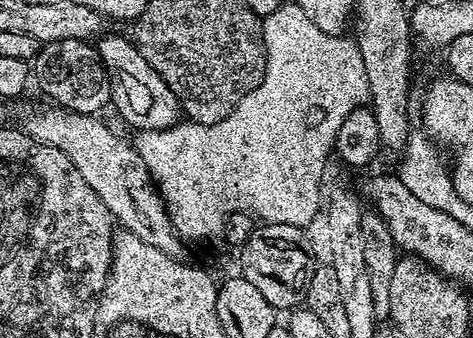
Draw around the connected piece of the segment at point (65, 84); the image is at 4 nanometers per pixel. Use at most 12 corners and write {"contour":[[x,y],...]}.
{"contour":[[46,41],[34,81],[61,109],[112,100],[95,44]]}

